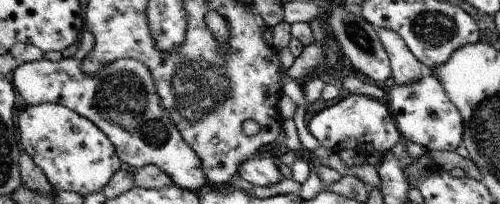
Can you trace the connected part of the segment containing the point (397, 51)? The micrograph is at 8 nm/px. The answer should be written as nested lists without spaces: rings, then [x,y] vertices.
[[[377,28],[377,38],[385,47],[389,56],[392,77],[399,86],[413,84],[426,75],[425,66],[417,60],[417,57],[407,48],[405,41],[393,30]]]

